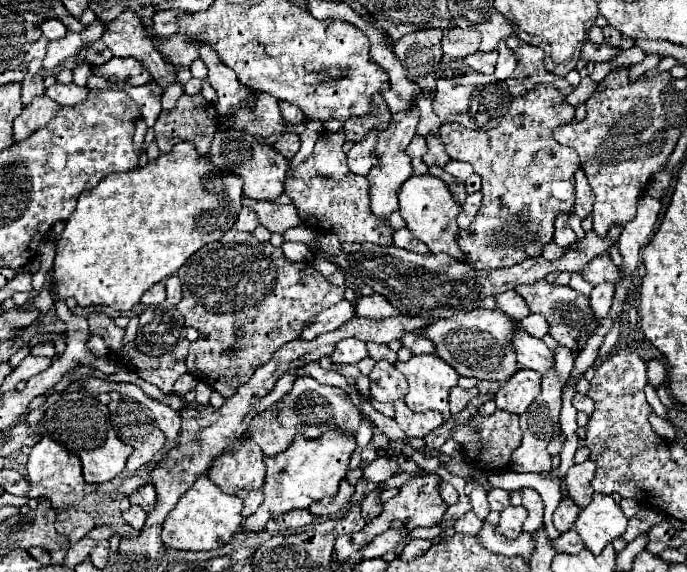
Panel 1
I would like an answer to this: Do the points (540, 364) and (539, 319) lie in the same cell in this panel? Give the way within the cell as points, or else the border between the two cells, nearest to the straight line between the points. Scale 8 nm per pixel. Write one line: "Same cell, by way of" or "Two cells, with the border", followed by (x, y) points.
Two cells, with the border (520, 321), (521, 326), (532, 337), (542, 339)

